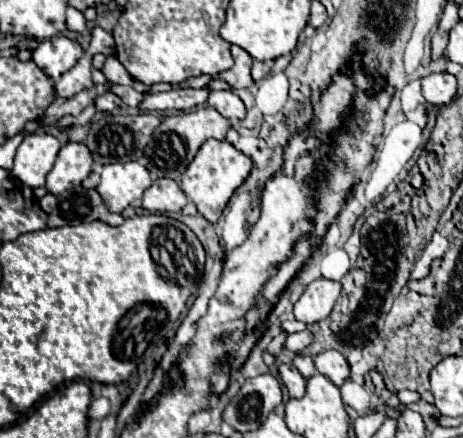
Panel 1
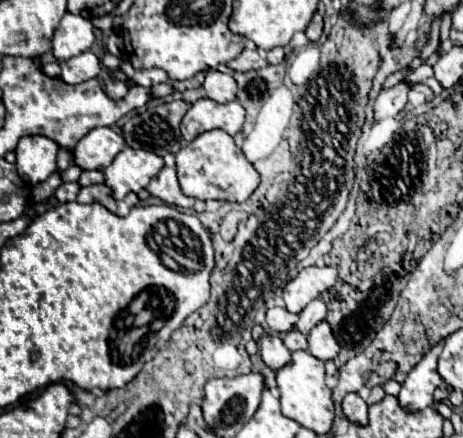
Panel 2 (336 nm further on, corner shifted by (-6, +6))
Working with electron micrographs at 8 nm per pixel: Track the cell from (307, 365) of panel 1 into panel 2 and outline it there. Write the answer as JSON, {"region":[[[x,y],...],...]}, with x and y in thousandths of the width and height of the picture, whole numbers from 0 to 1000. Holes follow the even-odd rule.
{"region":[[[624,753],[611,763],[611,785],[633,804],[633,799],[663,799],[663,767],[646,763],[646,753]]]}

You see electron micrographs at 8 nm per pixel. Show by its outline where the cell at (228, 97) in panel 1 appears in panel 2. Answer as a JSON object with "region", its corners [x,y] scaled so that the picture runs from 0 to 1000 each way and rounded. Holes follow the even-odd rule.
{"region":[[[451,160],[443,169],[443,187],[438,201],[447,210],[447,224],[464,228],[464,233],[499,233],[508,224],[512,210],[512,187],[499,169],[482,169],[469,160]]]}

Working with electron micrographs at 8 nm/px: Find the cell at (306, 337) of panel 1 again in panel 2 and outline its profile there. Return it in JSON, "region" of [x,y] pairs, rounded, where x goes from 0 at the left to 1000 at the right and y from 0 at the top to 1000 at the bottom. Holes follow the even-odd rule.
{"region":[[[680,680],[672,685],[650,712],[646,712],[646,731],[637,740],[637,749],[654,763],[667,763],[667,753],[689,740],[693,731],[702,731],[702,717],[706,717],[706,694],[693,685],[693,680]]]}

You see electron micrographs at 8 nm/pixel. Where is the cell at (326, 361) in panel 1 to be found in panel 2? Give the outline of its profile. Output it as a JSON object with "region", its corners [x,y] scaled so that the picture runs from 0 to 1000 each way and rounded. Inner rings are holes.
{"region":[[[698,731],[663,767],[667,804],[689,822],[719,822],[732,808],[732,785],[715,758],[715,744]]]}

